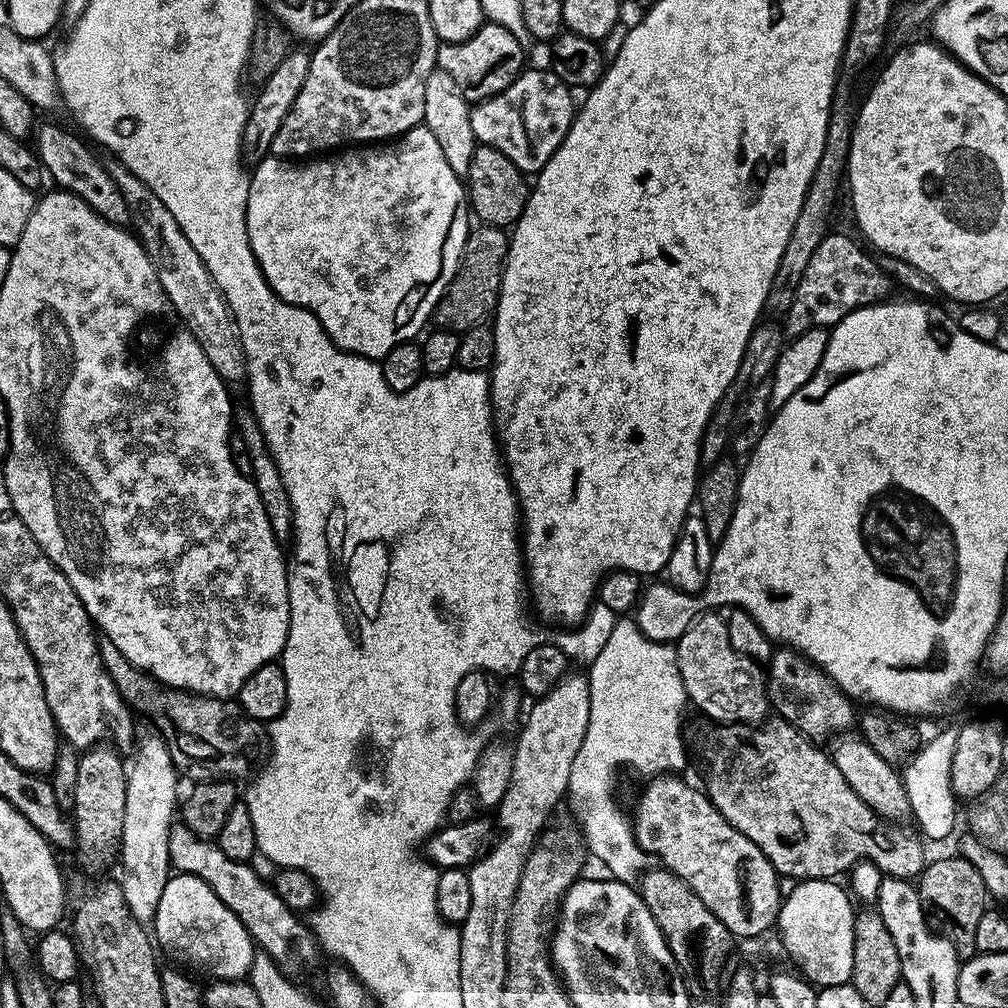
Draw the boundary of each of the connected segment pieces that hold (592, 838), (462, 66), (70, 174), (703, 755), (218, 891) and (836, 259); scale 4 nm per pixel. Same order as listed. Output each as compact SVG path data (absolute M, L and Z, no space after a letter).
M622 616L617 619L596 660L588 666L586 675L590 690L590 721L582 742L575 747L576 754L571 763L566 793L566 802L569 802L570 810L580 824L578 828L587 853L600 861L613 879L630 885L635 885L641 879L643 871L651 867L652 858L640 847L633 835L629 817L626 818L612 801L616 772L624 764L644 775L644 778L651 778L678 770L676 768L681 766L684 752L686 756L686 746L685 743L683 746L680 734L680 710L686 704L684 684L673 657L666 656L660 646L652 650L656 644L641 632L633 617Z
M485 22L468 40L457 44L441 43L436 50L436 66L439 71L454 78L460 93L469 102L488 100L506 90L506 86L510 86L510 82L525 71L524 48L520 43L521 37L515 36L506 26Z
M56 124L39 125L35 133L35 151L48 171L51 183L57 189L73 192L82 202L86 202L103 220L121 226L129 223L128 207L118 190L118 186L110 178L110 174L104 169L101 157L96 157L78 137Z
M772 718L759 726L744 726L737 731L735 727L725 726L720 722L703 723L697 726L696 733L692 736L692 746L690 742L691 755L693 752L700 759L700 772L704 775L703 791L712 801L712 805L722 814L722 818L726 818L726 822L730 822L730 826L734 826L739 832L746 834L746 838L750 838L750 842L754 842L754 846L758 846L758 850L762 850L762 854L766 854L766 858L781 877L793 876L793 881L796 882L836 878L839 872L847 873L853 864L858 864L861 860L869 860L874 866L878 866L878 870L884 876L893 876L899 880L912 880L919 877L920 873L923 872L926 863L923 846L914 837L903 832L900 829L903 827L892 822L885 823L881 817L876 815L875 810L866 806L866 802L862 802L858 798L858 794L854 794L854 790L850 790L850 782L846 782L846 778L842 778L842 770L838 770L838 766L830 759L829 753L823 752L820 748L815 748L812 745L815 743L805 733L798 731L794 725L787 724L785 720L779 718Z
M176 826L169 831L168 858L177 873L205 880L212 887L214 894L222 898L226 907L235 916L239 916L248 933L251 935L256 932L253 941L257 945L268 944L268 948L272 948L272 954L284 952L284 940L289 940L288 936L304 936L304 932L296 928L301 917L284 904L284 898L275 892L271 883L263 884L260 881L260 876L251 868L251 863L226 858L219 846L207 840L197 839L185 826Z
M833 231L807 257L804 273L796 284L796 293L792 296L792 305L788 308L786 332L795 338L813 326L831 329L842 318L854 310L866 308L870 304L883 301L888 292L890 280L879 267L860 265L860 248L848 236Z

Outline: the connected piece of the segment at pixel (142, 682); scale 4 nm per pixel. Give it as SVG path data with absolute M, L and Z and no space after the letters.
M101 633L97 637L97 644L104 668L125 705L133 709L136 707L142 715L149 716L160 732L166 731L168 724L172 727L166 735L168 752L173 765L183 775L185 772L190 781L221 781L223 778L244 776L251 770L256 755L269 747L267 727L246 715L239 703L228 698L201 696L170 688L142 669L134 667L105 634Z

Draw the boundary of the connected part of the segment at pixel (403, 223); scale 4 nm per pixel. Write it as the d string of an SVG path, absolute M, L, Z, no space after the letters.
M417 126L405 132L403 136L391 142L381 143L379 146L352 146L347 150L337 151L327 158L312 158L307 162L293 162L291 159L271 154L265 156L255 165L248 184L246 226L254 258L266 282L275 290L276 297L288 304L310 310L310 314L318 318L318 322L337 348L380 362L388 352L388 312L390 314L396 312L396 296L404 296L404 288L412 288L412 280L428 280L428 272L436 272L428 270L428 262L436 262L436 258L428 256L436 256L436 240L444 240L444 224L452 224L452 218L444 218L452 216L452 208L444 206L465 195L465 181L457 178L454 170L450 170L450 162L446 162L434 134L430 134L428 128Z

